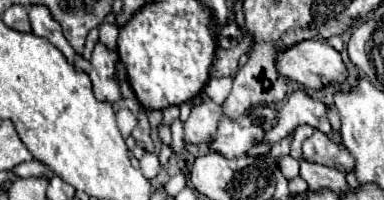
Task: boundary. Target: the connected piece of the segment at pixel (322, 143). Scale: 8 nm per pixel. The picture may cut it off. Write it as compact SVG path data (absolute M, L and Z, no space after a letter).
M315 129L315 133L305 139L303 153L305 157L309 157L309 161L317 161L321 165L333 167L343 173L355 167L355 159L349 153L349 149L343 145L339 131L323 133Z

